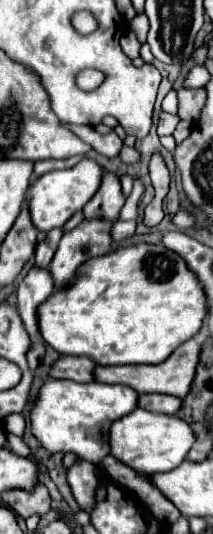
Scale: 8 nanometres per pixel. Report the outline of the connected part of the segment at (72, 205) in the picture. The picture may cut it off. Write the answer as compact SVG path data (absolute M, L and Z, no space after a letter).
M83 157L71 169L49 171L43 177L39 177L29 187L29 211L31 211L31 217L33 217L33 225L37 225L39 231L51 231L55 227L63 227L99 191L101 181L103 181L101 171L103 171L103 167L95 159Z

